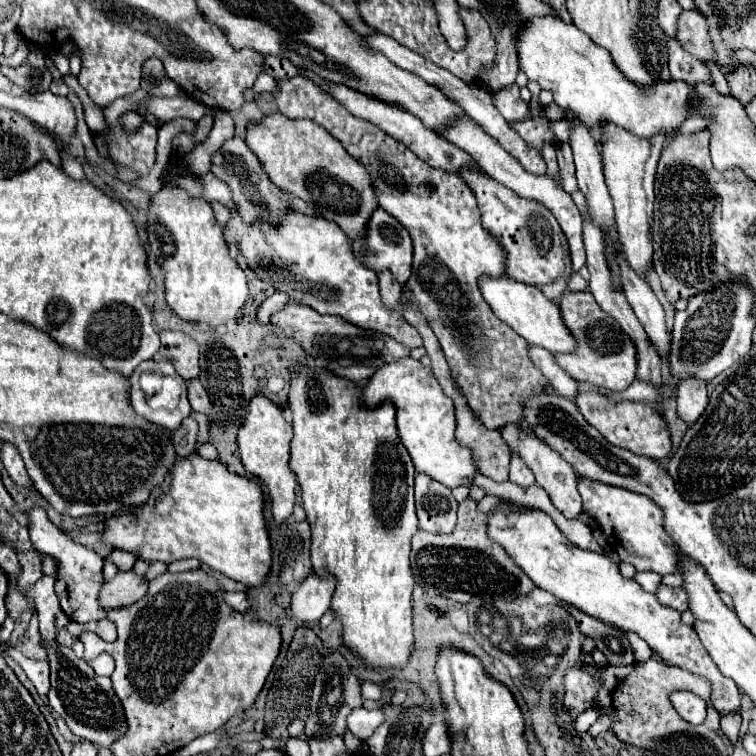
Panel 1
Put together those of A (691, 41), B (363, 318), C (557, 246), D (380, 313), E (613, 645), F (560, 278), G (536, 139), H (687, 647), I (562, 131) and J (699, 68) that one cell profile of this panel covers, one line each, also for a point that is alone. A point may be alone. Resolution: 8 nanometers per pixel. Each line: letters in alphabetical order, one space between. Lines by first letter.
A
B D
C F
E
G
H
I
J

